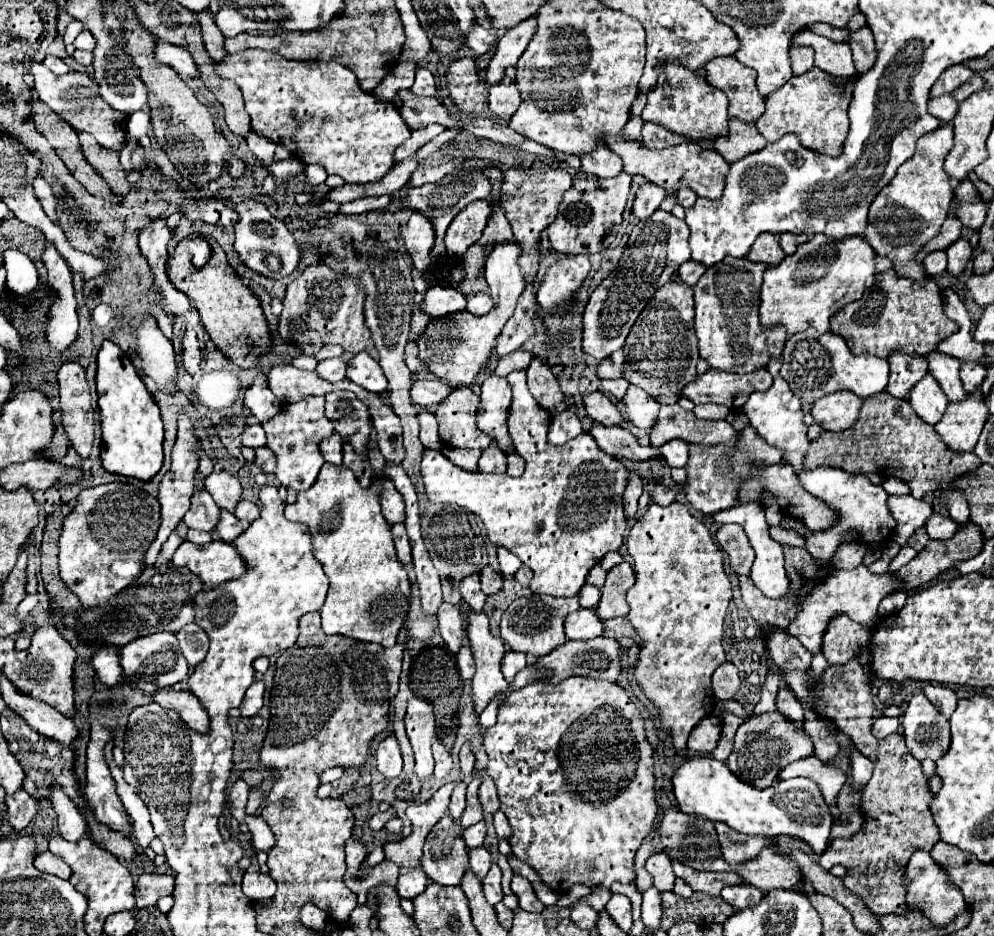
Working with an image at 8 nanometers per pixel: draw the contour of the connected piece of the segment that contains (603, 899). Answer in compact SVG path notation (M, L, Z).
M596 886L596 888L592 888L592 892L590 892L588 896L584 896L582 900L588 902L596 912L602 912L610 896L612 896L612 892L610 892L608 888L604 888L604 886Z

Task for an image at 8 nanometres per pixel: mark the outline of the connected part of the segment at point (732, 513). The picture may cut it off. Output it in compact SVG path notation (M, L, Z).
M744 502L744 504L738 504L738 506L732 506L732 508L726 508L726 510L720 510L716 514L712 514L714 522L716 524L726 524L726 522L736 522L744 528L754 552L756 552L756 560L752 564L752 572L750 572L750 578L754 580L754 584L768 596L768 598L780 598L786 594L788 590L788 578L786 578L786 572L784 572L784 552L782 552L782 546L772 540L770 532L768 532L768 522L764 518L764 506L760 502Z

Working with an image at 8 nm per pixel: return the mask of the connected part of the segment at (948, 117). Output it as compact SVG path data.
M944 94L940 98L932 98L928 102L928 112L942 122L952 122L958 112L958 102L952 94Z

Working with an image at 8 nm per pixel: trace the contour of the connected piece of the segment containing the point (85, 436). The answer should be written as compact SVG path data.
M66 362L58 370L62 426L70 438L70 446L88 458L94 442L94 410L90 406L90 390L84 368L76 362Z

